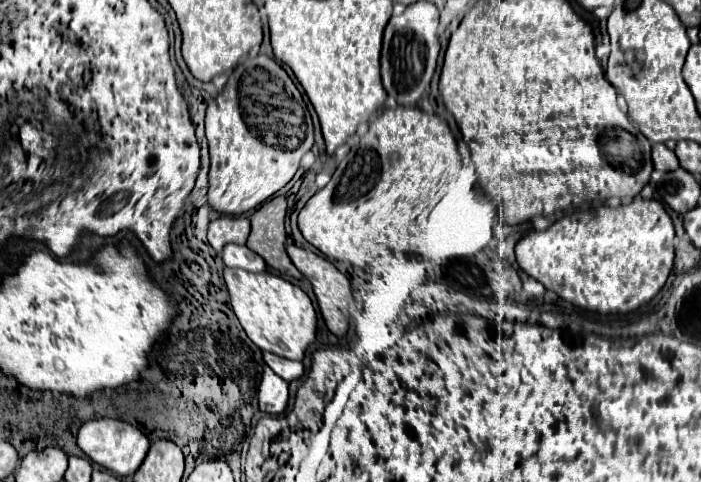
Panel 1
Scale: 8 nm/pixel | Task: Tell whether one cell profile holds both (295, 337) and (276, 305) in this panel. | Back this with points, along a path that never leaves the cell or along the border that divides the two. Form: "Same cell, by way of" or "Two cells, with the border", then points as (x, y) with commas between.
Same cell, by way of (293, 307)

